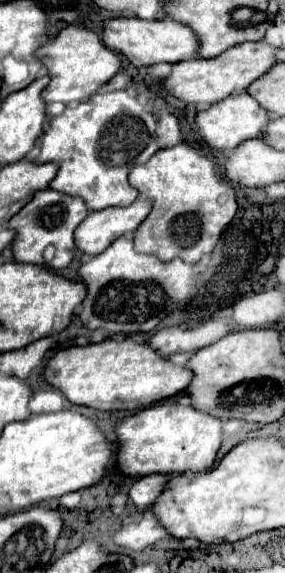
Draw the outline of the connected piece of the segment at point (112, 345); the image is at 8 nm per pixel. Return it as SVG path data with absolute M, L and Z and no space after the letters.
M109 337L101 343L61 349L41 371L47 385L59 389L71 405L99 411L131 411L177 395L191 381L191 371L159 357L155 349L133 339Z

